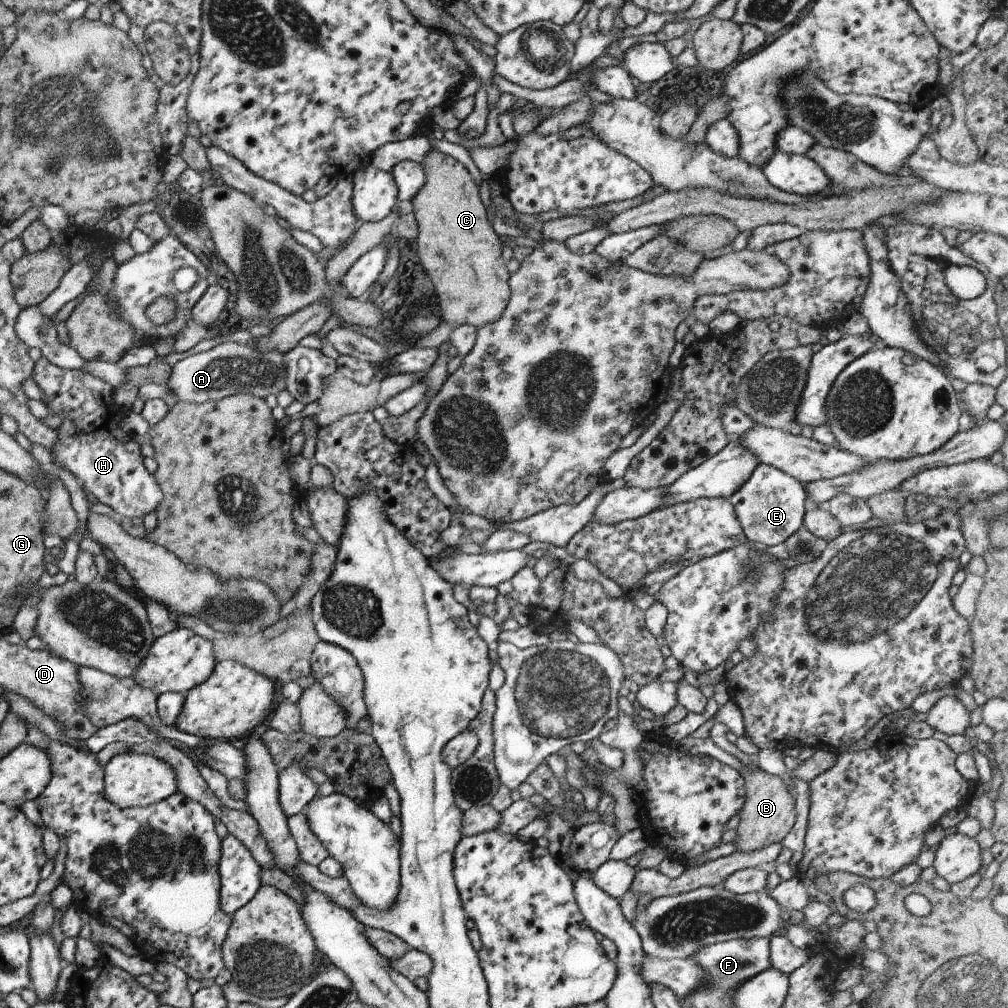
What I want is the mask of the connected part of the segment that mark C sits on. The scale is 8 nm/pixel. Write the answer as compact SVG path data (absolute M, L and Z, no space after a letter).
M432 148L421 166L426 174L426 182L422 190L412 198L413 214L418 222L419 231L416 238L418 257L427 276L434 282L440 318L455 327L471 325L480 329L501 318L510 301L510 274L507 262L502 258L500 237L488 222L488 210L480 200L479 187L472 180L470 172L458 160Z

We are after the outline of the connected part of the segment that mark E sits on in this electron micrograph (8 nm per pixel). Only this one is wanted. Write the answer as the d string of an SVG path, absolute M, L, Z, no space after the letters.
M758 464L750 478L728 500L747 539L766 547L786 542L803 526L806 497L806 487L796 478L784 474L774 466Z

